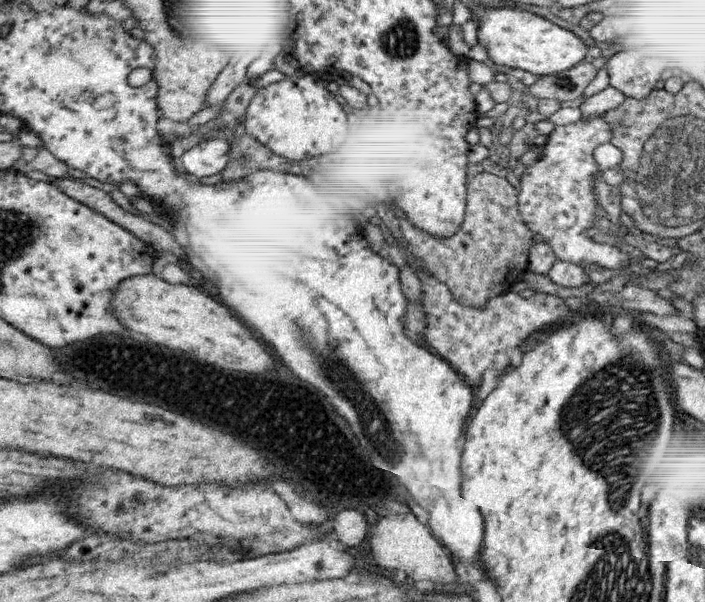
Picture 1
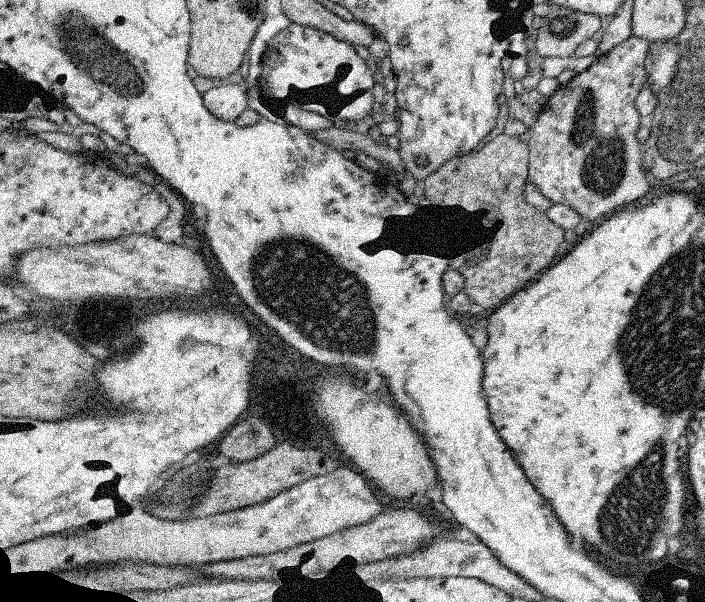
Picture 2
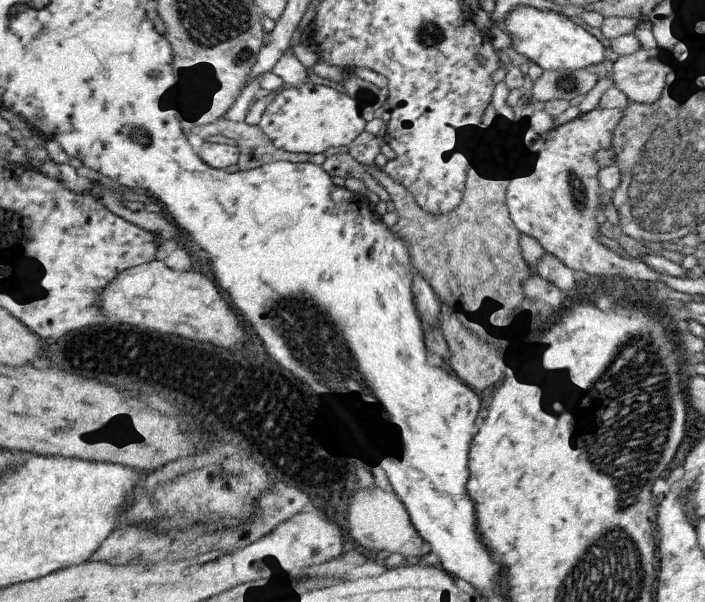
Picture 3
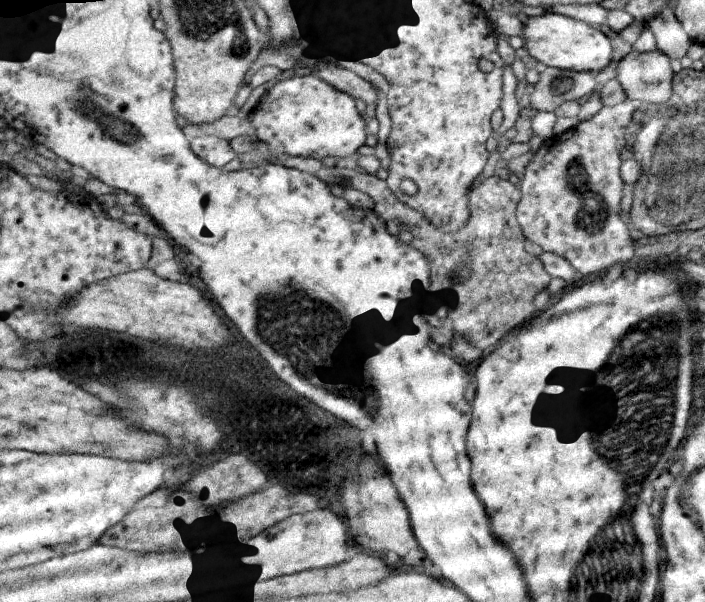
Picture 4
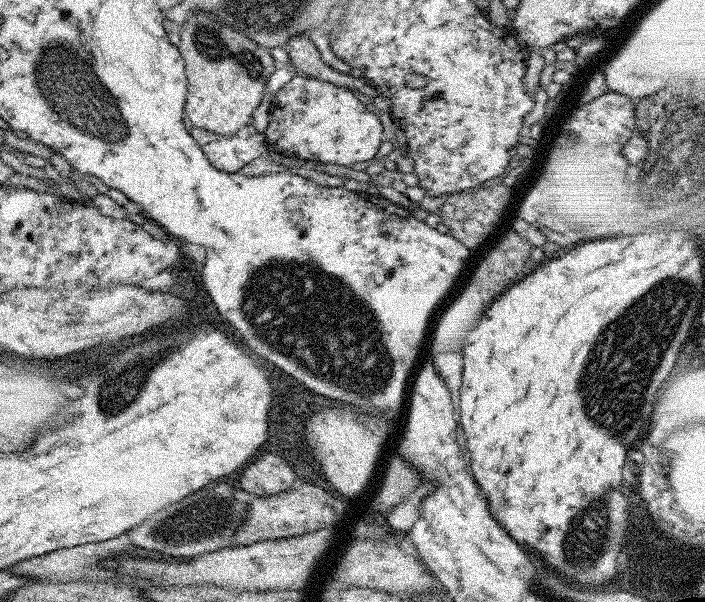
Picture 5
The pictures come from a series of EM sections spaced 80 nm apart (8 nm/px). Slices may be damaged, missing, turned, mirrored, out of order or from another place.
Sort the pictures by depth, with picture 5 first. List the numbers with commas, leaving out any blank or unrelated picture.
5, 2, 4, 3, 1

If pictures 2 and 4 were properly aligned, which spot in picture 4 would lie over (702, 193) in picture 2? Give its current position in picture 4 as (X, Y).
(690, 248)

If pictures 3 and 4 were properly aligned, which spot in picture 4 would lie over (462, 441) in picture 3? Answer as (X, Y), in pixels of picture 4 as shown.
(456, 426)

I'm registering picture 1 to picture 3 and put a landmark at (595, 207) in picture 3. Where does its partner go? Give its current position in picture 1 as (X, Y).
(606, 203)

